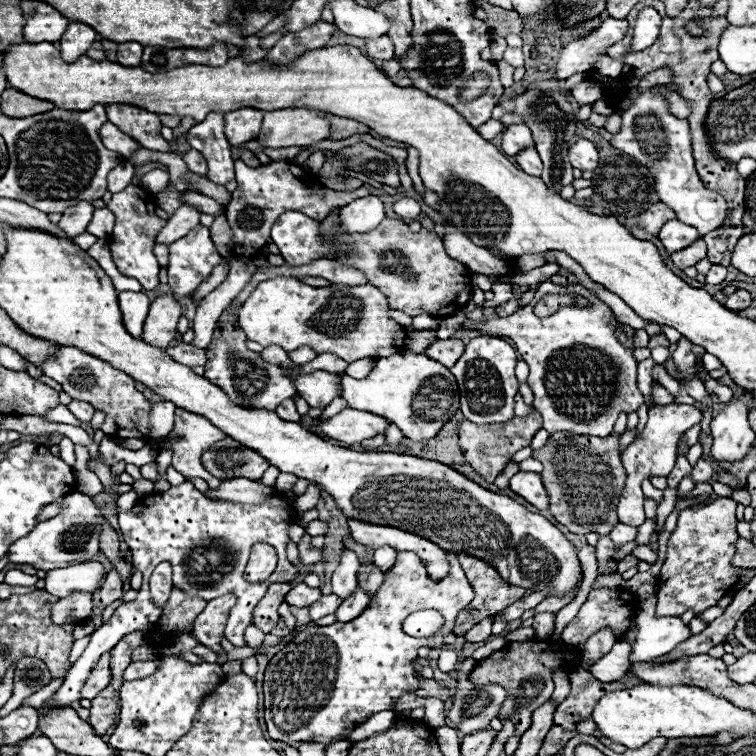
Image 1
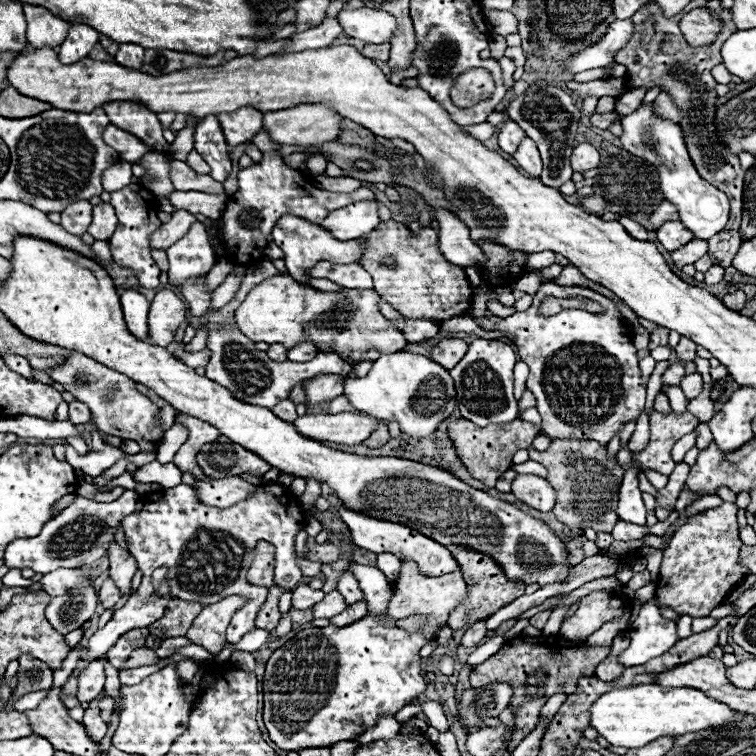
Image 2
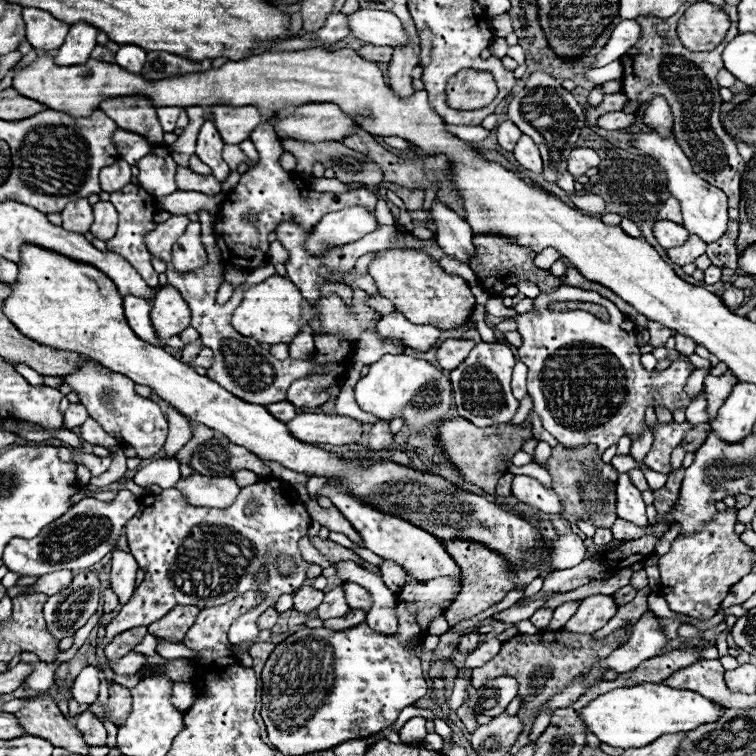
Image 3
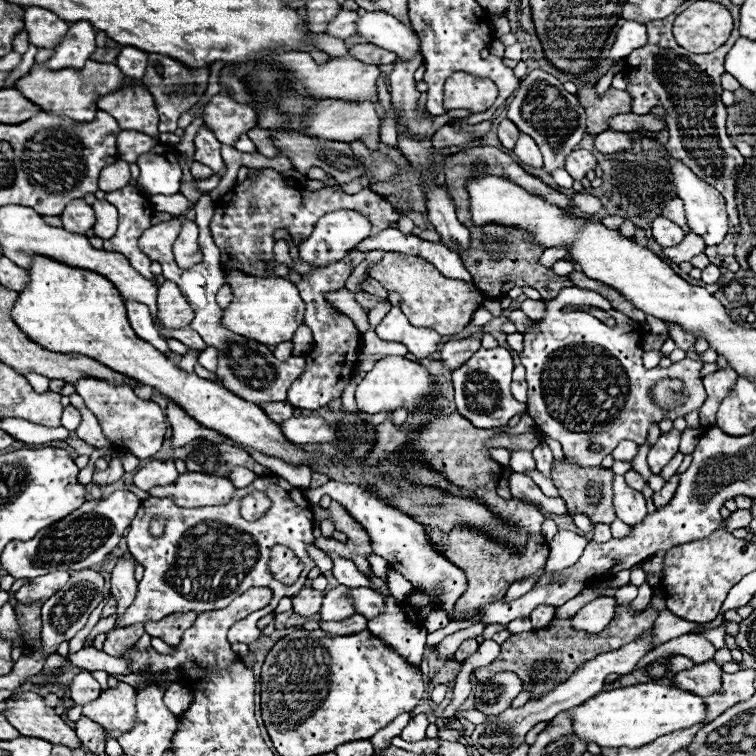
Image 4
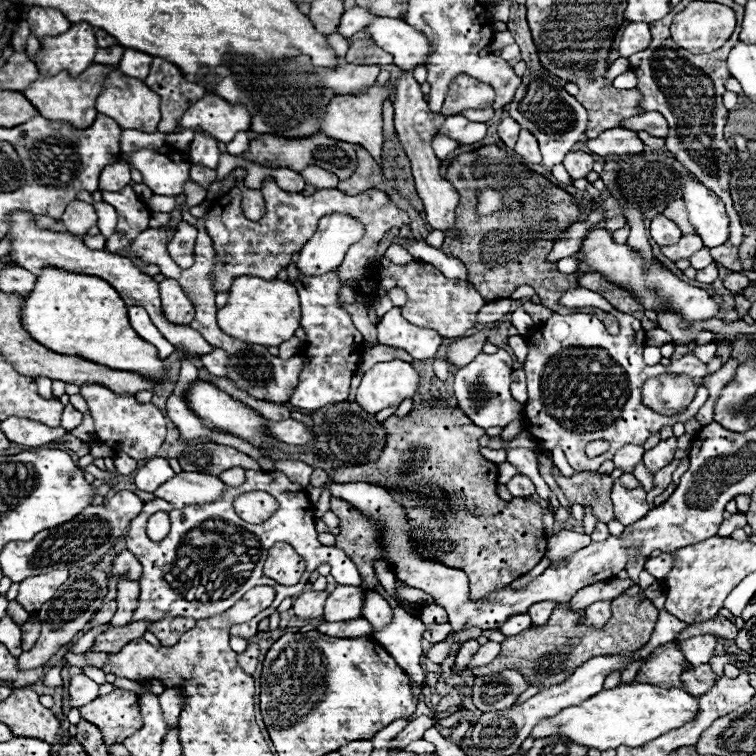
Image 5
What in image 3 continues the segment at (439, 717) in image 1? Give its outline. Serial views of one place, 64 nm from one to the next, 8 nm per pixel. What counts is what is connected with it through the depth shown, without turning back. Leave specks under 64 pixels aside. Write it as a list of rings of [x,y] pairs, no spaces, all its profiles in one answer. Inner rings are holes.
[[[432,710],[434,716],[434,726],[435,732],[439,734],[443,739],[451,739],[452,731],[451,728],[447,725],[446,721],[439,718],[438,715],[435,713],[435,710]]]

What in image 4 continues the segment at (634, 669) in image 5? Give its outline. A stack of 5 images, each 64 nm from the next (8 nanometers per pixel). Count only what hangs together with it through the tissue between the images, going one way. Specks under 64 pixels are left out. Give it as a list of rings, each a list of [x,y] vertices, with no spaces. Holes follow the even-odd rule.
[[[688,633],[674,640],[670,640],[650,651],[638,662],[635,669],[642,668],[642,666],[646,666],[660,657],[674,654],[682,654],[690,658],[694,664],[700,664],[700,662],[712,660],[716,651],[716,648],[714,648],[704,636]]]

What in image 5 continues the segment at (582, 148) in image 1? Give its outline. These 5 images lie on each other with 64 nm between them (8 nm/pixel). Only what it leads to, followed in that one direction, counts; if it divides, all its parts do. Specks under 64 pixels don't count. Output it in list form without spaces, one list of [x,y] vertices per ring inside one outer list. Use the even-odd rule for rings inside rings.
[[[582,150],[570,152],[570,154],[566,154],[566,158],[564,158],[564,166],[566,166],[568,174],[572,176],[572,180],[576,180],[576,178],[586,178],[586,174],[592,172],[592,164],[594,164],[592,154],[582,152]]]

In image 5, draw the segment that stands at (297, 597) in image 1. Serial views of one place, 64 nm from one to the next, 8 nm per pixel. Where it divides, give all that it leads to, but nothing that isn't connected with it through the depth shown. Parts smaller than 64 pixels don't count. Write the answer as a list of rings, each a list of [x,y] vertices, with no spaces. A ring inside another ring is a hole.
[[[306,590],[294,600],[294,614],[300,618],[320,618],[324,612],[324,602],[328,598],[328,592],[314,592]]]

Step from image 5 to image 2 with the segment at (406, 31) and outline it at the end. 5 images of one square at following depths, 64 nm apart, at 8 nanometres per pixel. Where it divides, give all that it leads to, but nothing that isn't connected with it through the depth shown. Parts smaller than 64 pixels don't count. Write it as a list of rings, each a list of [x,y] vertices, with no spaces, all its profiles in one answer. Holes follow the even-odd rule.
[[[346,4],[338,12],[338,22],[344,28],[346,36],[376,44],[390,42],[392,30],[396,28],[396,20],[392,14],[372,8],[348,8]]]

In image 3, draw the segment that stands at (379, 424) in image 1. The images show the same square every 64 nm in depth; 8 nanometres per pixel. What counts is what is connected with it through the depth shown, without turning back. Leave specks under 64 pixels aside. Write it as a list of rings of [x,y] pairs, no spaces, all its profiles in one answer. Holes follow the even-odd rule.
[[[298,414],[288,424],[288,430],[302,442],[312,444],[358,444],[364,436],[366,424],[350,416],[328,414]]]

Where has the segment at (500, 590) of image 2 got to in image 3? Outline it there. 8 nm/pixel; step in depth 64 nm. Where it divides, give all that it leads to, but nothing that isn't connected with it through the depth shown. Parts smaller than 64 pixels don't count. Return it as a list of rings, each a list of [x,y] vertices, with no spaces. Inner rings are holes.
[[[460,540],[444,542],[444,548],[448,550],[448,554],[456,560],[456,564],[462,570],[462,592],[456,598],[454,604],[450,606],[450,610],[444,614],[450,626],[458,624],[460,620],[478,616],[480,612],[488,610],[490,606],[502,602],[510,590],[524,588],[536,578],[536,570],[518,570],[518,572],[514,572],[504,562],[504,558],[500,558],[498,554],[492,554],[492,550],[488,550],[484,546],[476,546],[474,542],[460,542]]]

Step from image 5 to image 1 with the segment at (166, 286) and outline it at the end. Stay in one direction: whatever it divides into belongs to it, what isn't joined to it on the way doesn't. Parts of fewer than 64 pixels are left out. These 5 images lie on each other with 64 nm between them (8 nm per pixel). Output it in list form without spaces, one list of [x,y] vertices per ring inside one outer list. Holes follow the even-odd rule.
[[[158,296],[150,304],[150,312],[142,330],[142,340],[156,348],[166,348],[176,338],[176,324],[180,316],[182,308],[174,296]]]

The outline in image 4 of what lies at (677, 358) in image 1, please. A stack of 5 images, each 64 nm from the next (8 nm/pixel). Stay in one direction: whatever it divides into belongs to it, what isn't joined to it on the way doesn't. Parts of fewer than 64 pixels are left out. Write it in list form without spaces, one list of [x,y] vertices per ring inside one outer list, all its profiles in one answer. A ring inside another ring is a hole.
[[[668,326],[668,330],[670,330],[670,338],[676,342],[676,348],[682,348],[686,352],[694,348],[696,338],[692,338],[692,334],[684,334],[684,330],[680,330],[680,326]]]

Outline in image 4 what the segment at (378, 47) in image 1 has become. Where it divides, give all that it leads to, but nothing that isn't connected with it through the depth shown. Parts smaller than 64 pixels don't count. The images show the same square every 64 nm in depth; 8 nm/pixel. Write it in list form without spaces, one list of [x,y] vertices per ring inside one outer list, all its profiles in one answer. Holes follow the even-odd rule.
[[[356,44],[354,48],[350,48],[350,54],[368,64],[392,64],[398,58],[394,52],[372,44]]]

